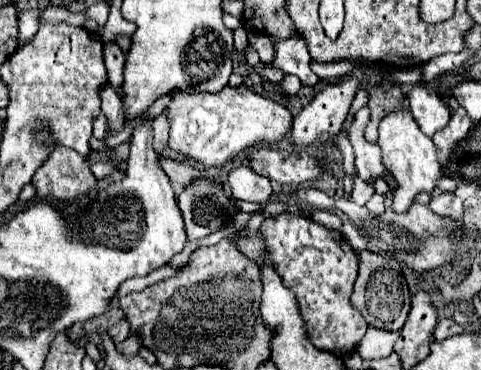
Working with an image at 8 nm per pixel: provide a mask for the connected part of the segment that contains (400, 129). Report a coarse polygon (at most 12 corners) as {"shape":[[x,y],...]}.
{"shape":[[408,108],[380,120],[382,164],[406,212],[442,176],[432,138]]}

